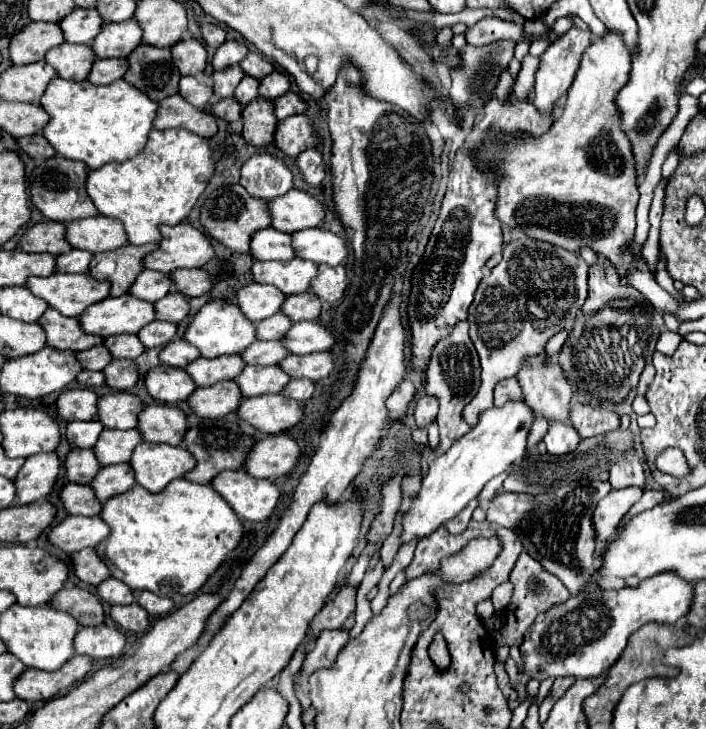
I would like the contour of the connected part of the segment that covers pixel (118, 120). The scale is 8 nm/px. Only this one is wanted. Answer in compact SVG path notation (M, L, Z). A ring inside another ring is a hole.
M53 79L43 99L43 109L51 115L43 135L49 139L57 155L65 159L83 161L89 169L99 169L111 161L127 161L139 155L147 143L153 119L157 117L157 103L125 79L99 87L89 81Z

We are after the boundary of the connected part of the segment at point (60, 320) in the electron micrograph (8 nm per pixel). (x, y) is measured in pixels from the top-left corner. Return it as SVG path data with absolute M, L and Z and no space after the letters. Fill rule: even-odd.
M57 309L45 311L39 319L47 333L47 345L57 349L71 349L71 351L85 351L95 345L101 345L105 339L99 335L89 335L81 329L79 317L65 317Z

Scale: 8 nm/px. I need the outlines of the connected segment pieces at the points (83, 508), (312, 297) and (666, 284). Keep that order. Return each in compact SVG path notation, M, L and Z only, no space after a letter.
M67 483L61 491L61 501L65 509L71 515L99 515L101 513L101 503L95 497L95 491L89 485L77 485L77 483Z
M305 293L305 295L289 295L281 307L281 311L285 315L289 315L293 319L293 323L297 321L305 321L305 319L317 319L321 313L321 301L315 293Z
M659 251L659 263L657 263L655 279L657 279L657 283L659 283L665 291L669 291L671 295L675 295L675 299L683 301L683 295L681 295L681 293L677 293L677 291L675 291L675 287L673 287L673 277L669 277L669 271L667 271L667 267L665 267L665 257L663 257L663 253L661 253L661 251Z

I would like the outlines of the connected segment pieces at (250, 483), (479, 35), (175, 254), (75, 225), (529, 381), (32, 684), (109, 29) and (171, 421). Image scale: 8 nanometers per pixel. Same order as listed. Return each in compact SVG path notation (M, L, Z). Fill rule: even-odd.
M245 469L223 471L211 485L227 499L239 517L249 521L265 521L281 497L273 481L255 479Z
M489 17L489 19L481 19L473 27L469 27L465 37L467 37L467 43L471 47L483 47L483 45L489 45L489 43L499 41L499 39L509 39L515 42L519 42L521 39L529 39L531 42L547 39L550 43L553 43L553 41L559 39L560 35L551 31L551 28L547 30L547 33L527 35L522 26Z
M189 223L161 227L161 235L163 241L159 243L159 249L145 257L147 269L171 273L183 267L203 267L215 257L211 239Z
M97 215L97 217L77 219L69 223L67 241L75 249L99 253L99 251L111 251L123 247L127 243L127 235L121 221Z
M543 355L529 359L519 371L519 383L523 387L525 403L535 415L547 421L569 423L569 403L573 397L573 387L561 375L561 367L555 361L547 361Z
M75 655L65 663L65 667L57 671L37 671L27 669L15 685L15 693L19 699L25 699L29 703L35 701L49 701L61 691L73 687L77 681L81 681L93 667L93 659L89 655Z
M135 19L121 23L107 23L101 29L101 35L91 43L93 51L97 51L99 59L107 57L127 57L141 45L143 29Z
M151 405L141 411L139 431L149 443L181 445L187 433L187 415L171 405Z

